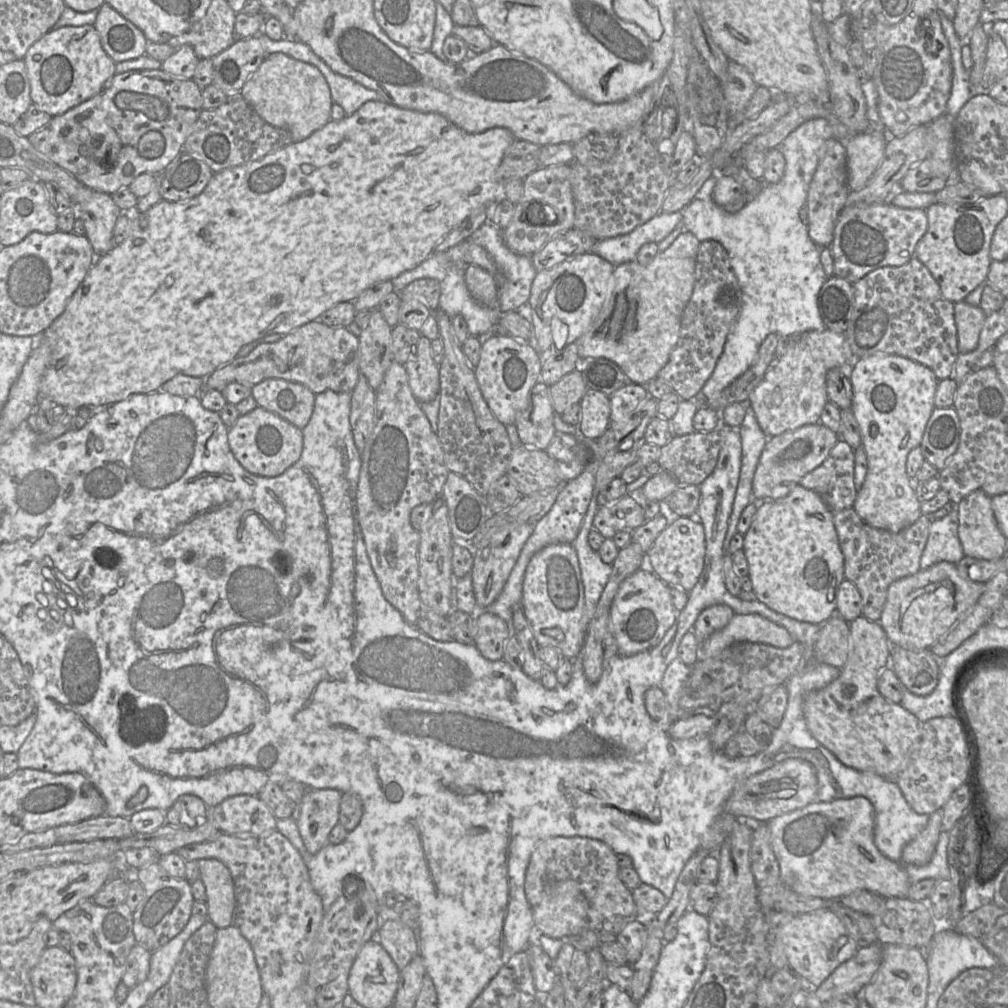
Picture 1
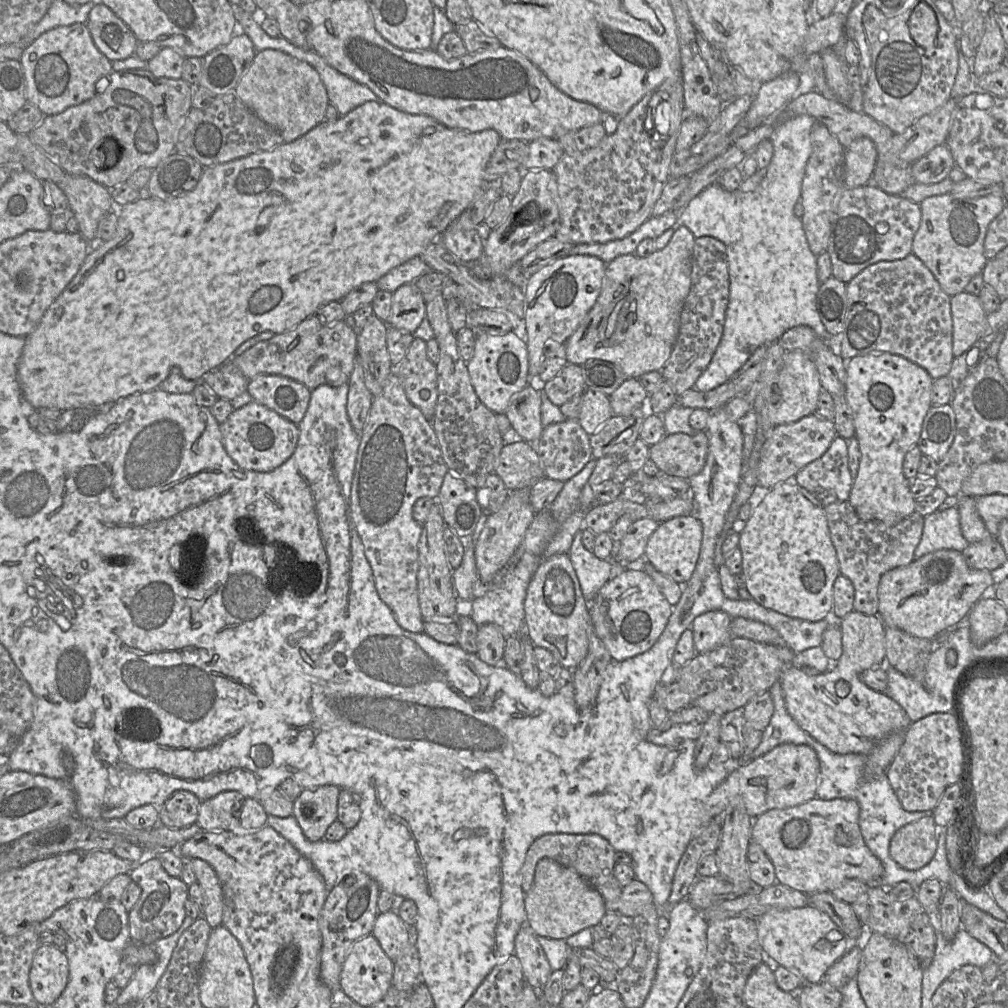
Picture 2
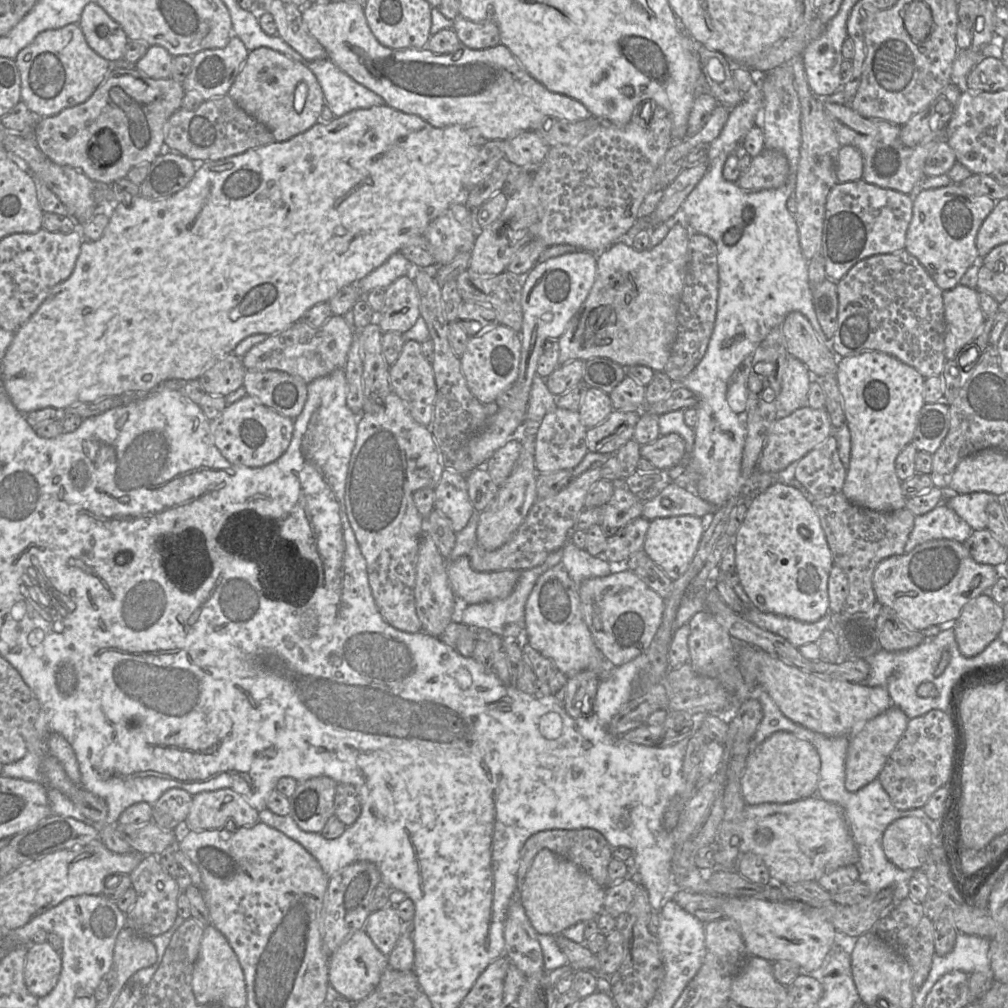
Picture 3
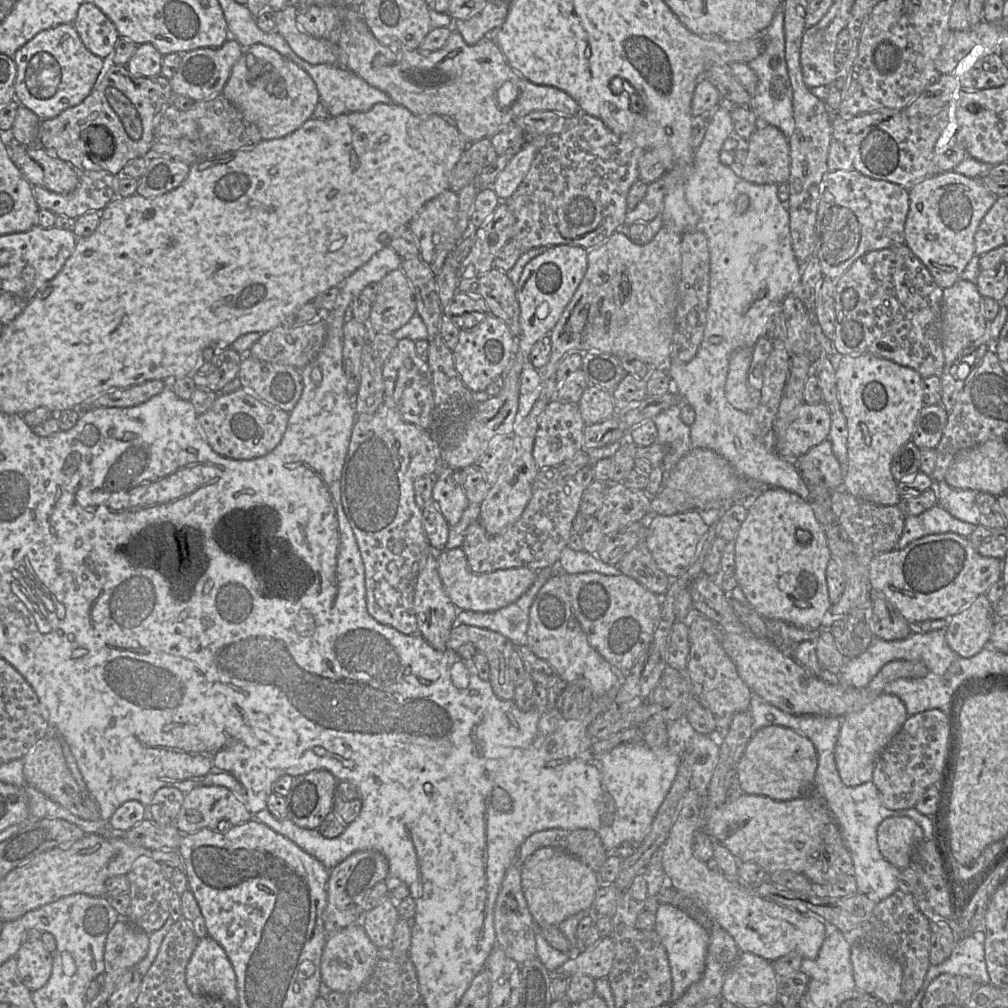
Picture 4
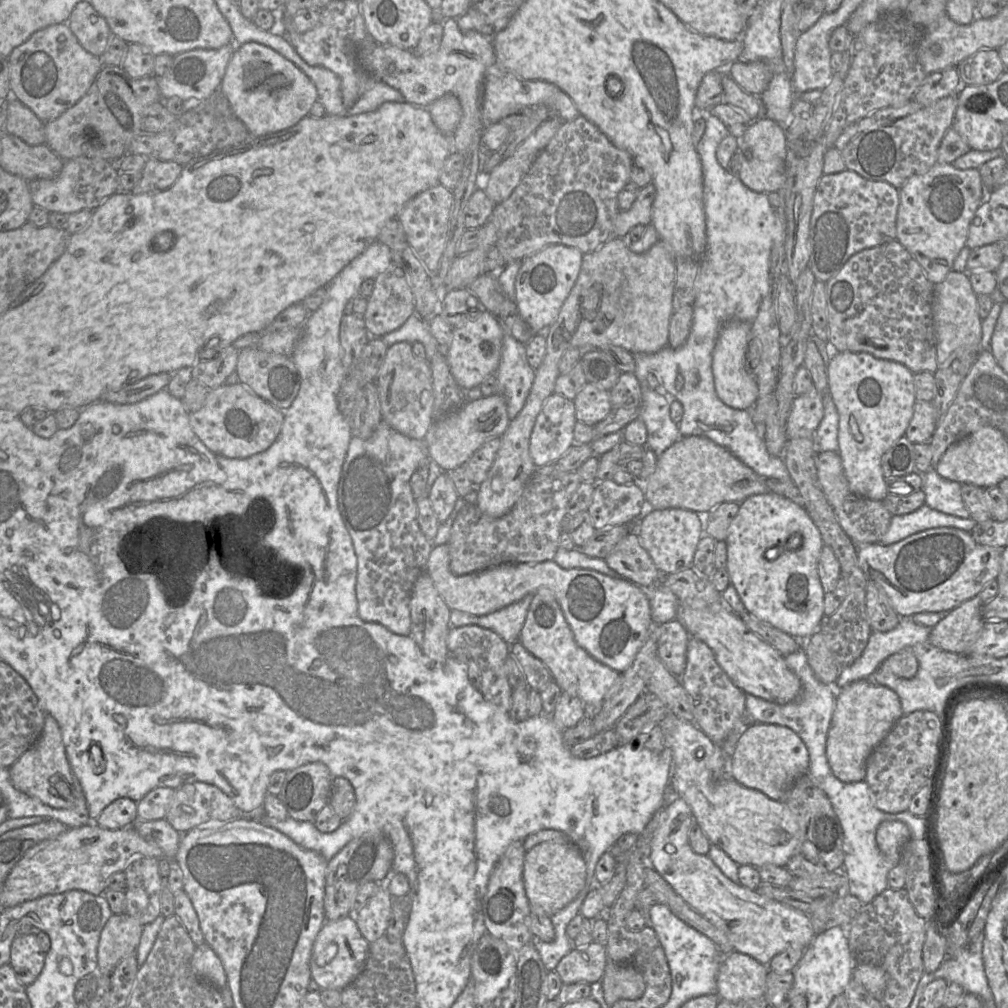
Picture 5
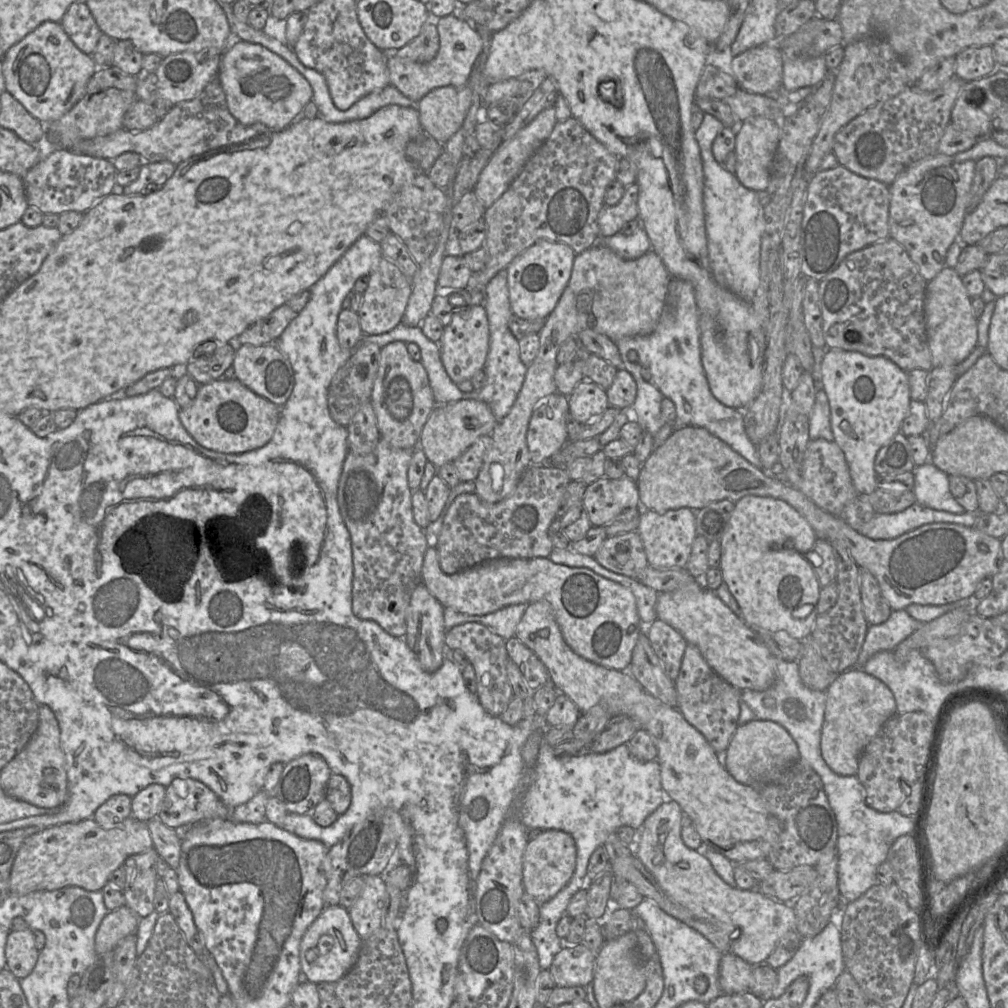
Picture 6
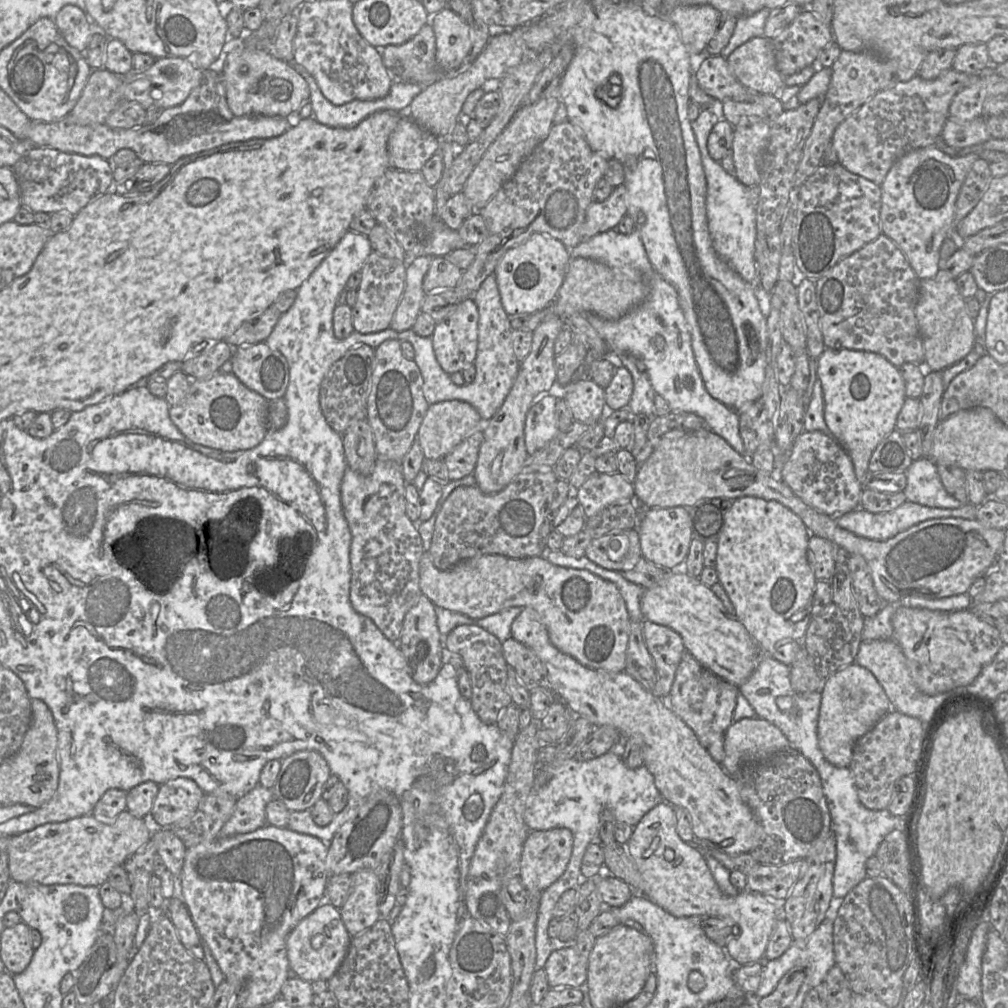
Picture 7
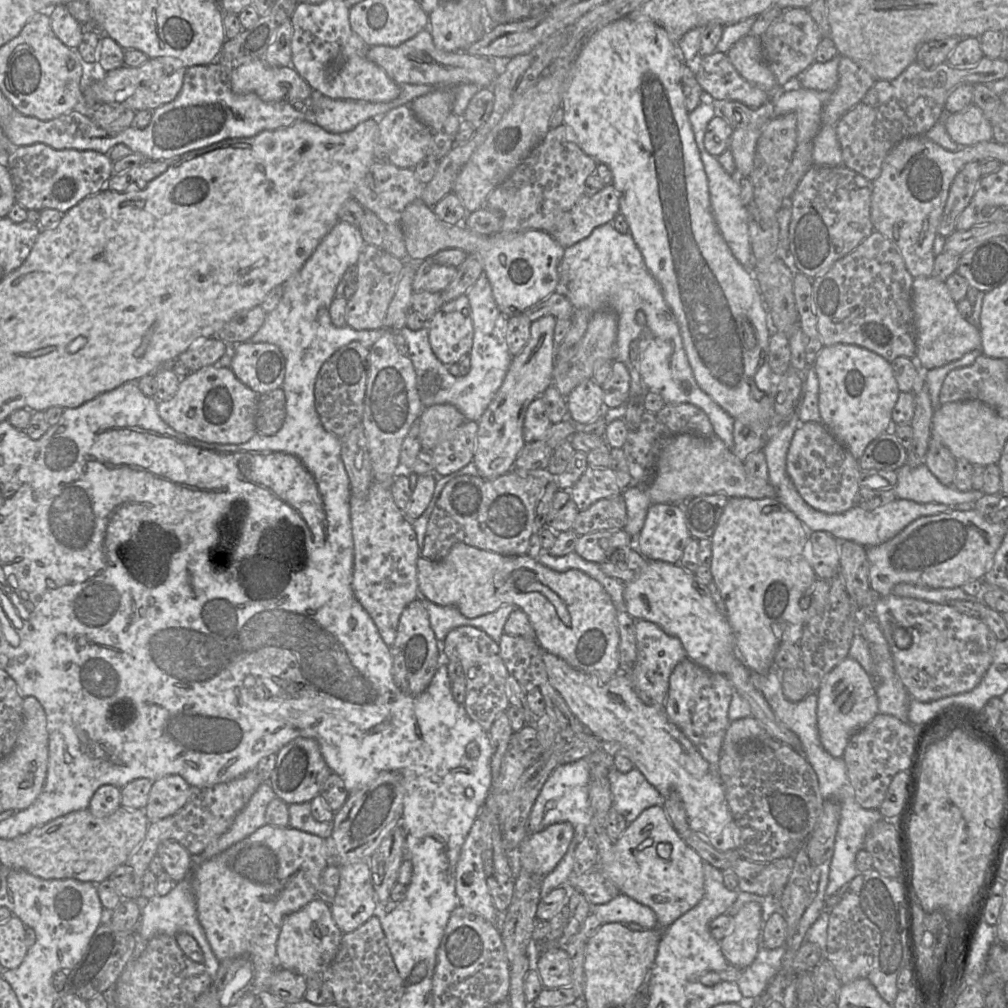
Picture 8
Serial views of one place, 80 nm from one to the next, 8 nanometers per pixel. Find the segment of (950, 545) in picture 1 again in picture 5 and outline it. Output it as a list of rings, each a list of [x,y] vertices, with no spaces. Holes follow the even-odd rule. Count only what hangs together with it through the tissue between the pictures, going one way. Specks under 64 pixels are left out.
[[[924,504],[911,513],[893,515],[880,543],[894,544],[915,533],[938,527],[953,527],[971,532],[976,523],[972,518],[965,519],[949,515]]]

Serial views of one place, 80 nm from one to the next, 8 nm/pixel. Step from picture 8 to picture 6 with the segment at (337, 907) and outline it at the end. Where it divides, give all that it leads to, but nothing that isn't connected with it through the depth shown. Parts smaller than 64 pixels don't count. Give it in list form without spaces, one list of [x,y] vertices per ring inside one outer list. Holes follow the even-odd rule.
[[[366,875],[362,878],[365,882],[364,889],[348,913],[356,932],[363,940],[383,925],[386,886],[382,876]]]

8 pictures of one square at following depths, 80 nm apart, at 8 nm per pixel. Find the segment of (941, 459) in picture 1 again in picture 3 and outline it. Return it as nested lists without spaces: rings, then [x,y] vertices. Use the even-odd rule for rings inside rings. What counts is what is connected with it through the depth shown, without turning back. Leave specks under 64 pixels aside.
[[[944,402],[923,405],[911,442],[918,451],[933,455],[941,446],[950,428],[949,407]]]

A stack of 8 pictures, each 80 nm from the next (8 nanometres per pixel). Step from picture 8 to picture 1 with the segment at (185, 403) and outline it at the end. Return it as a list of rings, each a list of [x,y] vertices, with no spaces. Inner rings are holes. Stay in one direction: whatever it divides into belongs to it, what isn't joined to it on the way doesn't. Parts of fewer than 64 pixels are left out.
[[[260,406],[239,415],[236,423],[228,428],[228,444],[238,462],[251,474],[276,477],[294,465],[303,450],[303,433],[280,415]]]

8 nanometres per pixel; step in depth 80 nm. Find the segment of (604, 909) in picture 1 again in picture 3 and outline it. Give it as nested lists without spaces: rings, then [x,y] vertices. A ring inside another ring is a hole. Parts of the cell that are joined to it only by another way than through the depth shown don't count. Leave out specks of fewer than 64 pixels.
[[[555,829],[541,831],[530,836],[520,852],[519,869],[517,873],[517,889],[521,893],[522,886],[536,854],[548,849],[553,853],[571,861],[589,874],[600,886],[606,888],[610,885],[608,878],[608,865],[612,859],[612,848],[607,839],[594,829]]]

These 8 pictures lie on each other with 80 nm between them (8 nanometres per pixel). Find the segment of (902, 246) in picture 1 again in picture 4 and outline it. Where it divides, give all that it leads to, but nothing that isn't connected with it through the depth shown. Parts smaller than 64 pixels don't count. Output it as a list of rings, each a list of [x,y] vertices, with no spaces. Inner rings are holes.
[[[854,169],[828,172],[820,185],[816,220],[816,257],[824,278],[835,281],[860,256],[904,244],[908,211],[908,191],[897,184],[864,176]]]

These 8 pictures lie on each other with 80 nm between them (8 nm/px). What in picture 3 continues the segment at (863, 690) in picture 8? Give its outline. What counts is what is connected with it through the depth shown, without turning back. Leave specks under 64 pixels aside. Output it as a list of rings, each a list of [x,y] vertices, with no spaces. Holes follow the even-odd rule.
[[[894,705],[867,721],[853,735],[849,735],[850,739],[845,761],[845,787],[849,792],[857,792],[875,779],[878,779],[888,757],[905,732],[908,721],[909,719],[905,713]]]

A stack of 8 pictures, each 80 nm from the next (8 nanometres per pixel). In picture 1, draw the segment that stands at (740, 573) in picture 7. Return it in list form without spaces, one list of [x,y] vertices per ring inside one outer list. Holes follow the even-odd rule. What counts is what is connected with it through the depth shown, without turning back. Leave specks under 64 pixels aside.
[[[800,483],[783,498],[754,502],[757,510],[744,533],[742,548],[754,594],[778,613],[823,624],[836,609],[838,588],[845,579],[844,556],[832,510],[816,492]]]

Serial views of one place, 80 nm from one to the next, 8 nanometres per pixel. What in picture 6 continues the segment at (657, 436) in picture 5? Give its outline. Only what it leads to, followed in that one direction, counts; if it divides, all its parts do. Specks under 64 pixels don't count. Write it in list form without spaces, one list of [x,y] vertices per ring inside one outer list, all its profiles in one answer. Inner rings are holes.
[[[620,353],[620,356],[623,361],[623,368],[625,370],[627,370],[633,376],[633,378],[636,382],[636,385],[637,385],[636,398],[635,398],[633,405],[630,408],[632,417],[641,425],[641,427],[643,428],[643,431],[646,431],[650,435],[654,436],[665,424],[668,423],[667,419],[665,418],[665,416],[663,415],[663,413],[661,411],[661,402],[665,397],[655,386],[651,385],[650,382],[644,380],[644,378],[642,377],[641,370],[643,368],[646,368],[649,370],[649,368],[647,368],[646,365],[644,365],[638,361],[638,356],[637,356],[637,361],[633,362],[633,363],[631,363],[629,361],[629,359],[624,359],[623,354]]]

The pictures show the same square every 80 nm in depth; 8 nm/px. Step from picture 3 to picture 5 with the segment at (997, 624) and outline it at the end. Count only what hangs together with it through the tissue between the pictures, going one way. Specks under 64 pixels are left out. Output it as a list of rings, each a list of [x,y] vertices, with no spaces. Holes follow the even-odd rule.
[[[975,596],[950,611],[932,627],[932,645],[956,654],[969,654],[969,648],[979,638],[986,620],[982,615],[982,600]]]

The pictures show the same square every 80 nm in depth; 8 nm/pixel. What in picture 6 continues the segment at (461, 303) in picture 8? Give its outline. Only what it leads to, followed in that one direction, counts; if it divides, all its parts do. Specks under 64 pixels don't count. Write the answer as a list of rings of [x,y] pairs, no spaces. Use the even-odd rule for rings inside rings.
[[[476,304],[465,311],[453,315],[451,322],[444,326],[443,335],[438,343],[442,364],[456,383],[469,380],[479,370],[483,370],[489,351],[489,324],[483,305]]]

